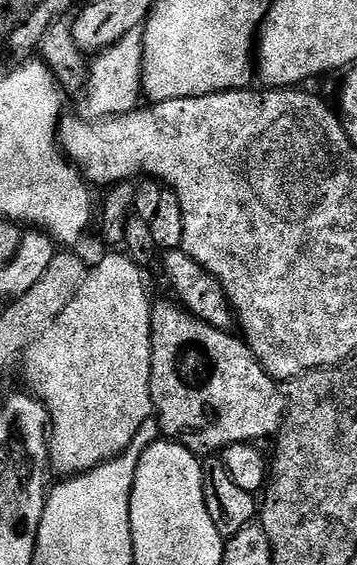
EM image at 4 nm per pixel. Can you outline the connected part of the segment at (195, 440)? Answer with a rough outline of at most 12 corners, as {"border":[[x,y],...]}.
{"border":[[152,307],[152,409],[197,456],[279,435],[239,337]]}

